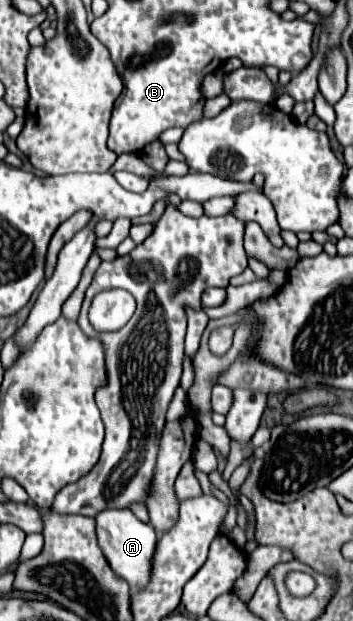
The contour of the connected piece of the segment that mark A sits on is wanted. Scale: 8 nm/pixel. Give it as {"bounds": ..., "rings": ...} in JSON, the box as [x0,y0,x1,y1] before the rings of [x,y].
{"bounds":[95,510,157,592],"rings":[[[103,510],[95,518],[97,522],[97,538],[101,544],[101,550],[111,564],[113,572],[127,580],[127,584],[139,592],[145,588],[151,580],[151,570],[153,570],[153,556],[157,548],[157,536],[151,524],[141,522],[139,518],[133,516],[131,510]]]}

